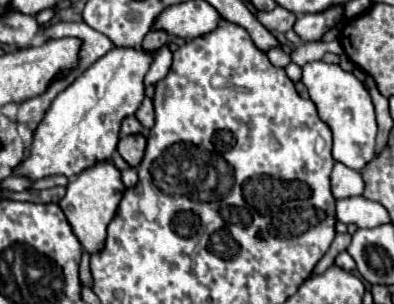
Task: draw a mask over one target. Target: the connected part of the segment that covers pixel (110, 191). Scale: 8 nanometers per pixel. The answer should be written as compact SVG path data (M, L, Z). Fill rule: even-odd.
M111 160L107 162L99 162L93 168L83 170L73 182L67 184L67 194L65 198L59 202L59 206L63 208L75 236L79 238L83 250L87 252L97 252L103 242L105 242L105 230L107 224L111 222L111 218L117 212L119 200L125 192L125 186L121 182L121 174L119 170L111 164Z

